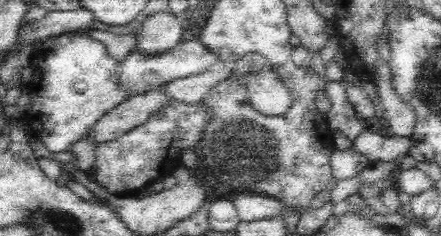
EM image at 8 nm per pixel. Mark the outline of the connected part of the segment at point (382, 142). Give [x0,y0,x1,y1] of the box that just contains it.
[354,130,409,163]

